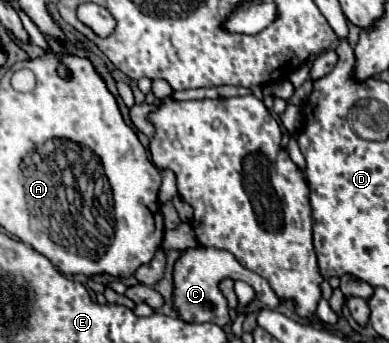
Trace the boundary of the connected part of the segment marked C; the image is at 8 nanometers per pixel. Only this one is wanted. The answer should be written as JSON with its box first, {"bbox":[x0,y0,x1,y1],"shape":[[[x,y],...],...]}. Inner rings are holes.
{"bbox":[174,246,280,326],"shape":[[[200,246],[194,250],[186,250],[174,266],[174,308],[178,310],[180,318],[186,322],[212,322],[218,326],[226,326],[230,322],[228,306],[226,306],[226,298],[218,290],[218,282],[222,278],[242,280],[250,284],[254,288],[256,298],[270,309],[280,304],[280,298],[276,296],[276,292],[270,288],[268,282],[256,272],[244,268],[230,252]]]}

